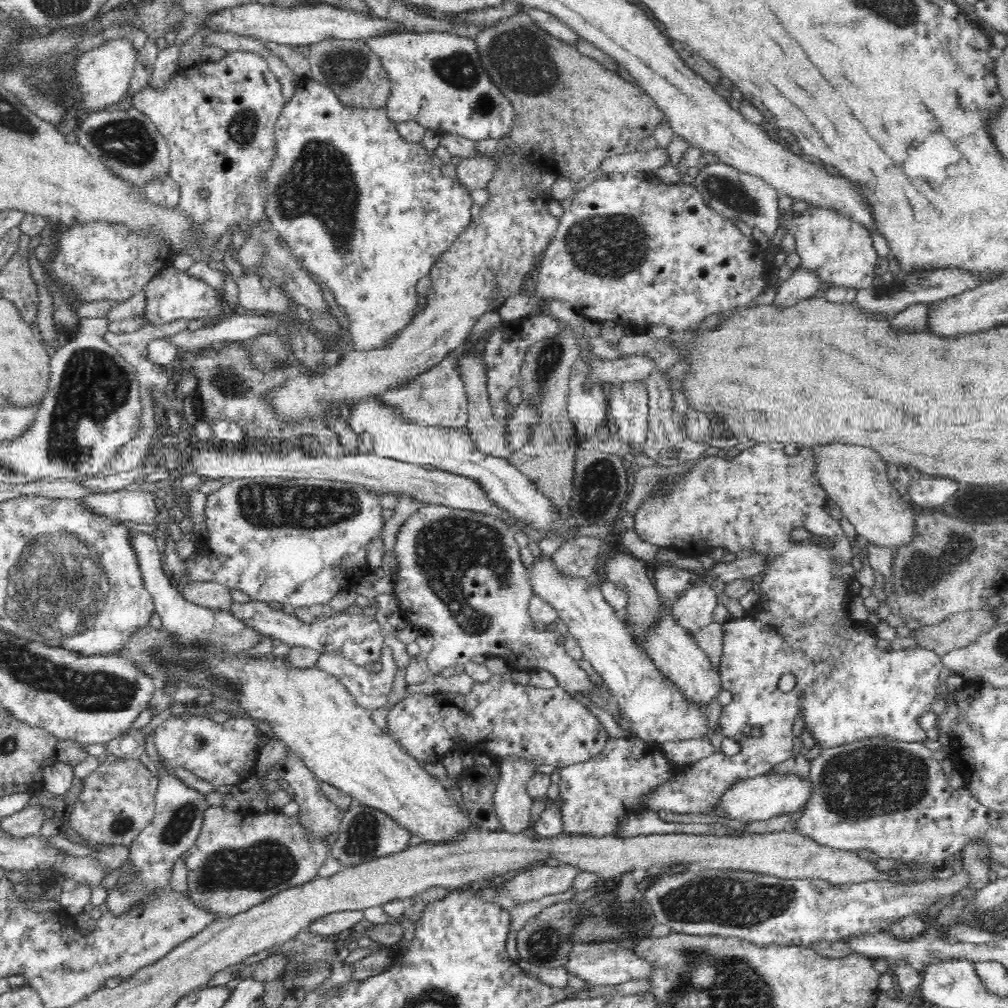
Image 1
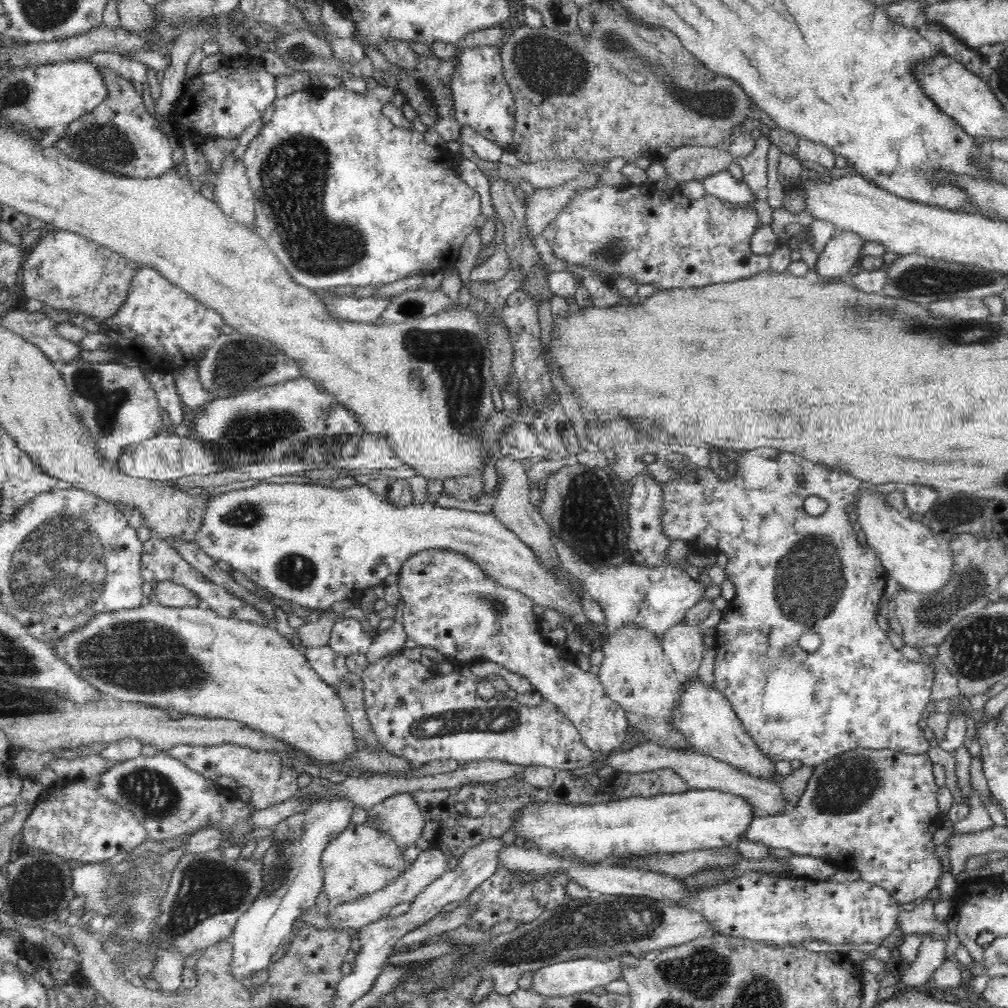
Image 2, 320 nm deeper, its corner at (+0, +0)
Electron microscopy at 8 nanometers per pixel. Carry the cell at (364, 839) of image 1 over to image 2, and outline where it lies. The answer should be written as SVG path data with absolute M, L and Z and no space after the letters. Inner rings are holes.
M410 793L385 798L367 812L365 824L374 831L387 834L398 850L406 851L416 840L422 839L424 817Z

